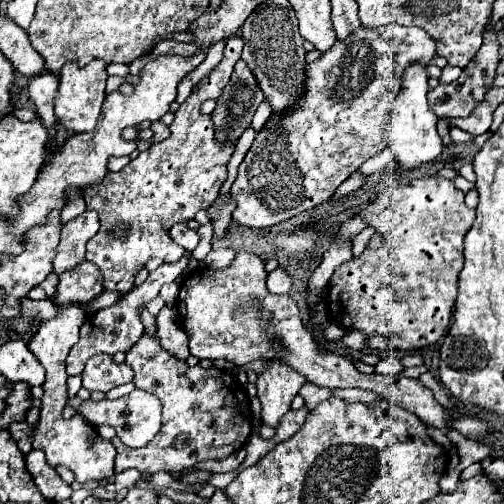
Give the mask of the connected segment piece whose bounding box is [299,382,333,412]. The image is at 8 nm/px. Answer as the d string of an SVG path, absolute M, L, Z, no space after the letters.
M307 382L305 388L303 388L299 394L305 398L305 408L307 408L309 412L313 412L321 402L325 402L325 400L333 394L333 390L321 388L321 386L315 386L315 384Z

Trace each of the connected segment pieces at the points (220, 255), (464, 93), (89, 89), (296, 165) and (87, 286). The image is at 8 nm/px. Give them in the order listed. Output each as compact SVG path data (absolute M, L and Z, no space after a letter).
M233 248L211 250L201 264L207 266L207 268L225 268L225 266L229 266L229 264L233 262L233 256L235 256L235 254L237 254L237 252L235 252Z
M491 20L485 24L485 34L483 34L483 44L479 48L479 52L475 54L475 58L463 68L461 76L451 82L451 84L439 84L435 90L429 92L429 106L431 110L439 116L439 118L467 118L471 116L471 112L483 102L483 96L487 94L487 90L491 90L495 76L497 76L497 64L499 64L499 40L497 40L497 32L495 26L491 24Z
M93 60L83 68L79 68L75 62L67 62L61 68L59 92L55 96L55 116L71 134L83 134L95 130L101 104L105 98L105 80L107 80L105 66L107 64L103 64L103 60Z
M397 24L379 28L361 26L359 32L353 32L347 40L335 42L331 52L325 52L317 62L307 66L307 92L303 102L299 102L299 108L295 108L291 116L269 118L265 130L257 134L251 150L239 166L237 180L231 186L231 198L235 198L233 220L251 228L267 228L329 200L343 180L387 146L383 126L403 88L403 72L407 66L413 62L429 66L435 54L435 40L431 40L423 28Z
M81 262L75 268L59 274L59 282L51 300L55 300L57 304L89 302L103 292L101 282L101 272L95 268L95 264Z

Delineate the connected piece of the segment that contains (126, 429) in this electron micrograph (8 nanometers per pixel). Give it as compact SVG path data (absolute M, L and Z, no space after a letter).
M133 390L131 394L123 396L123 398L117 398L117 400L101 400L101 402L95 402L95 400L81 400L79 396L73 396L67 400L67 404L71 408L75 408L91 426L101 426L101 424L109 424L117 430L117 436L121 438L123 444L131 446L131 448L139 448L139 446L145 446L149 444L149 440L159 432L161 428L161 404L159 404L159 398L149 394L149 392L143 392L143 390Z

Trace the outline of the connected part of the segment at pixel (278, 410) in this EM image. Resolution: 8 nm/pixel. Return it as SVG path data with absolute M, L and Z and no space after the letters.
M271 360L269 368L257 378L257 398L263 406L261 422L265 426L277 428L281 418L291 410L291 402L305 382L305 376L291 366Z

